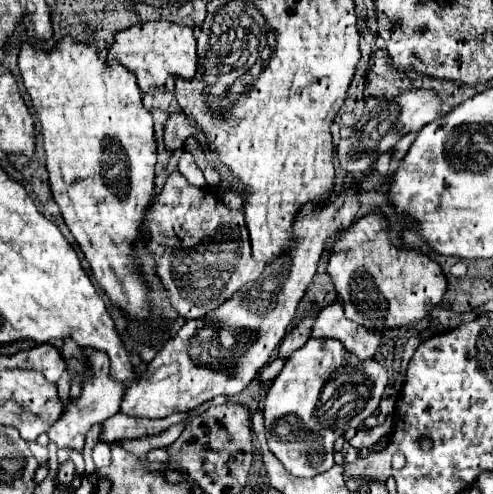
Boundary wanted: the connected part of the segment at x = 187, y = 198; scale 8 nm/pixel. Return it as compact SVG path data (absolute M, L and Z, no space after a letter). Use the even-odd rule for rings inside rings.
M174 171L164 185L164 191L156 197L156 201L150 205L146 213L146 223L142 227L142 237L146 239L146 245L150 253L158 261L158 277L162 279L162 285L168 291L168 297L174 305L174 309L184 319L198 319L206 313L220 307L224 301L228 301L244 283L256 281L266 265L252 259L250 249L250 237L244 223L242 211L230 211L222 201L216 199L214 191L210 187L198 189L190 185L180 171ZM228 225L228 233L222 231L222 227Z

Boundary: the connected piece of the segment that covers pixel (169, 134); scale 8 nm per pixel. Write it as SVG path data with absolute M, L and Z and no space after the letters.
M172 113L166 123L166 133L164 133L164 143L168 151L178 151L184 149L184 141L198 133L198 125L190 123L184 113Z

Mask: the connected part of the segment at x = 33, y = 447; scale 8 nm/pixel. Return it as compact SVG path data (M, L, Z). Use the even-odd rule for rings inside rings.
M32 441L32 443L30 443L30 451L34 453L38 465L40 465L40 467L46 467L46 463L48 463L48 449L42 447L42 445L38 445L36 441Z

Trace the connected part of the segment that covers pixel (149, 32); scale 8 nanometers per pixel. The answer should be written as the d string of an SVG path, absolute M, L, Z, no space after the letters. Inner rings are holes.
M168 21L140 23L116 35L114 45L108 51L108 65L120 63L138 77L142 93L156 91L168 85L170 77L192 81L196 75L196 39L190 27L174 25Z

